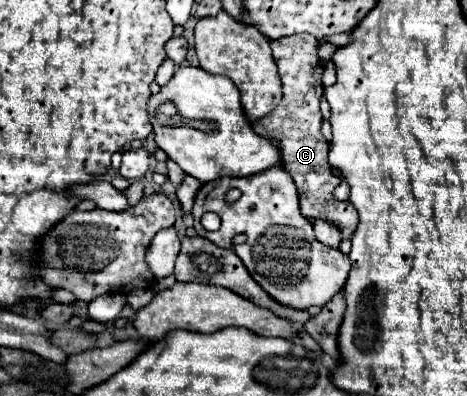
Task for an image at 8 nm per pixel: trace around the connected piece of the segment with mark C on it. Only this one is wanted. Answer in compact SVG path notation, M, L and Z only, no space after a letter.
M297 34L297 36L287 36L281 40L271 42L273 58L279 68L281 84L283 84L283 102L267 116L261 120L253 122L253 130L261 136L275 138L283 146L283 168L291 174L299 200L301 200L301 214L307 216L309 220L323 218L341 228L343 238L351 238L355 228L357 228L357 210L355 206L347 202L339 202L333 198L333 188L341 182L331 166L327 164L327 152L329 152L329 142L321 134L321 112L319 112L319 100L323 94L323 84L321 84L321 74L323 74L323 64L317 58L317 44L321 40L311 36L311 34Z

